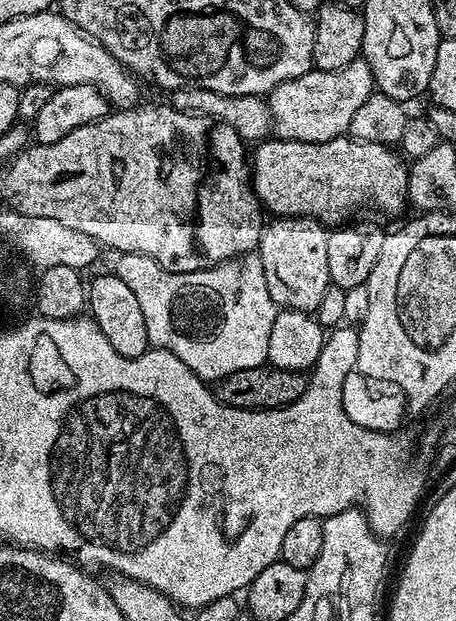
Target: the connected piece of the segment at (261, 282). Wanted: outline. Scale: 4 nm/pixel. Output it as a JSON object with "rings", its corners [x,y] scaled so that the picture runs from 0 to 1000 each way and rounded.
{"rings":[[[265,409],[257,417],[263,419],[250,430],[250,441],[268,446],[268,452],[285,459],[294,478],[303,478],[333,559],[382,568],[390,581],[408,581],[414,594],[450,614],[480,614],[504,601],[522,601],[522,594],[557,594],[588,585],[592,528],[601,525],[610,496],[601,478],[592,478],[592,465],[583,465],[583,440],[568,409],[529,411],[474,430],[417,440],[368,436],[318,411]]]}

